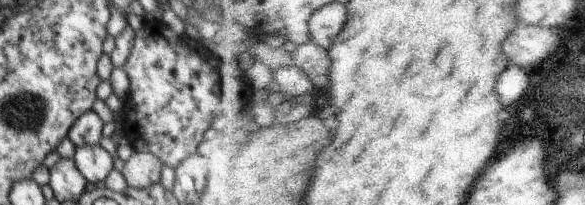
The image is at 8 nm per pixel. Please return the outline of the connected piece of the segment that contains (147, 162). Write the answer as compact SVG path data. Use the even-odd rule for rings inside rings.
M134 151L123 165L123 177L127 185L135 189L147 189L161 184L161 170L164 164L159 157L147 152Z

